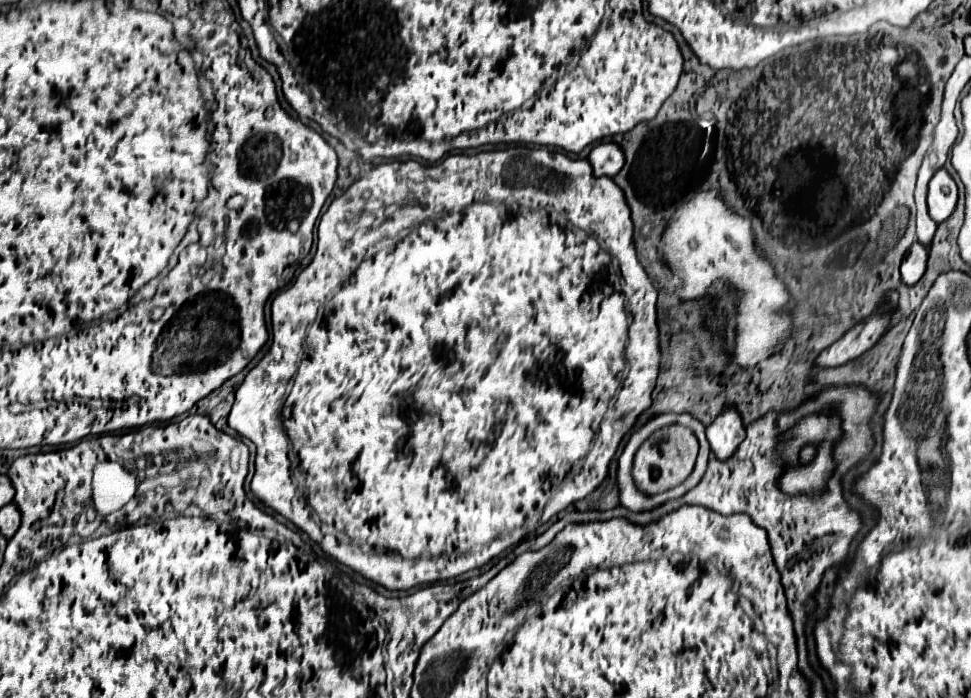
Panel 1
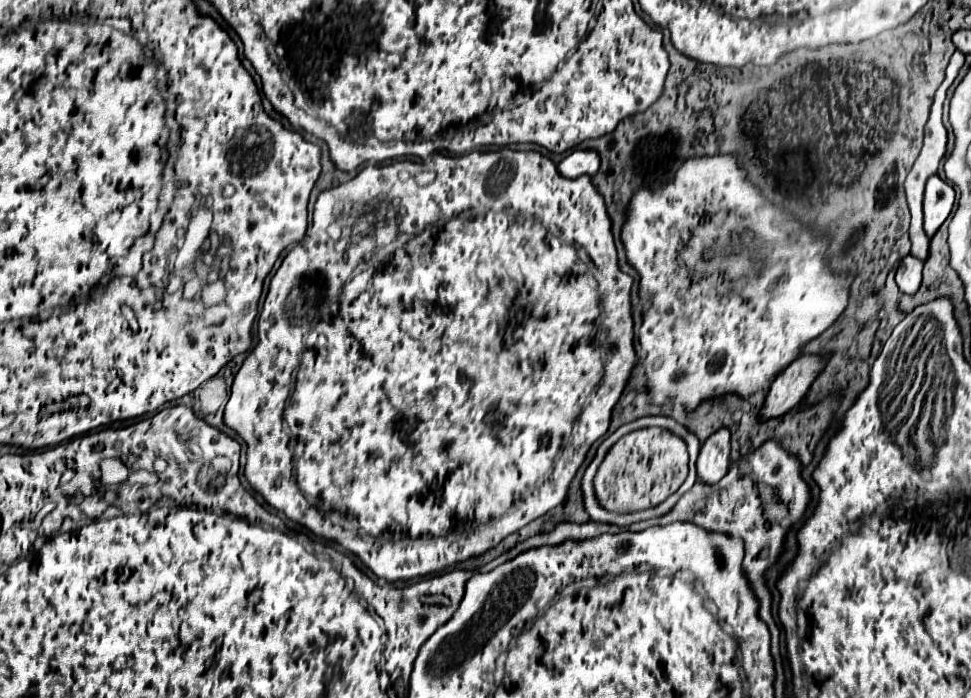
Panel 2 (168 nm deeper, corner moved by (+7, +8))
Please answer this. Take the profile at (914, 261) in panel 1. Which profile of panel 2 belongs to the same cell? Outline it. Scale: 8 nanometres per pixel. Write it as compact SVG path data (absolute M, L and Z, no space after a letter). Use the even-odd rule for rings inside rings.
M906 256L896 272L896 284L900 288L900 292L904 294L916 294L922 282L922 260L914 258L914 256Z

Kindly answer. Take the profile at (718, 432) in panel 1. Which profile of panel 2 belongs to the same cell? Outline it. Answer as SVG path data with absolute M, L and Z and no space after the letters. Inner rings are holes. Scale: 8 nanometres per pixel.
M718 430L700 448L700 456L696 460L698 482L716 484L724 478L728 468L730 468L730 432Z

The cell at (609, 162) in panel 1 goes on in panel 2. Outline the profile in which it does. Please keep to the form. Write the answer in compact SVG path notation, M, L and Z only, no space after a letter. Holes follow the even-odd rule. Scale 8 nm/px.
M574 150L562 162L558 162L558 172L564 178L578 178L582 174L594 176L598 172L600 158L592 150Z

